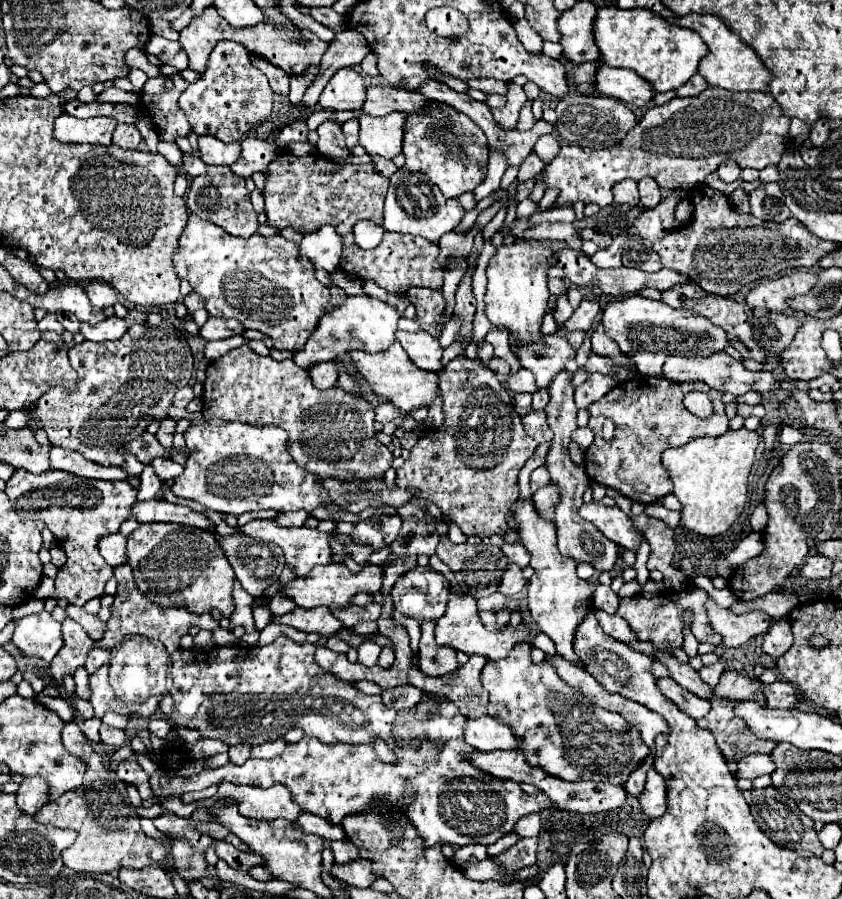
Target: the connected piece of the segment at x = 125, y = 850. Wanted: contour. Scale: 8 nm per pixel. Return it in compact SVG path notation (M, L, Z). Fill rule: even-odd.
M110 769L106 779L88 779L82 787L68 791L64 797L48 801L34 819L44 825L78 833L78 843L62 851L64 865L78 873L112 873L120 867L148 867L152 863L166 867L166 847L144 835L136 809L126 795L126 785Z

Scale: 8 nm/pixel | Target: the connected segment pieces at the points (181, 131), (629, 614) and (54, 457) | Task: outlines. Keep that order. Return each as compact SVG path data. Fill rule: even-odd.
M179 73L170 77L164 77L164 75L152 77L142 87L142 93L140 93L142 113L140 115L148 117L150 123L154 123L160 141L174 143L176 139L190 135L190 125L184 113L180 113L178 109L178 97L186 87L188 87L188 81L184 81ZM168 79L174 83L172 89L164 89L164 81Z
M688 585L680 591L662 591L656 597L644 597L644 595L622 597L620 607L618 607L618 615L628 621L630 629L636 633L638 641L652 643L656 651L660 649L660 653L674 655L672 647L682 649L682 643L684 643L684 611L692 613L690 629L700 643L712 643L712 645L724 643L722 635L714 633L710 627L708 613L706 613L706 601L708 601L708 593L704 589L700 589L696 585Z
M62 447L50 449L50 469L66 471L72 475L76 473L78 477L86 477L86 479L104 479L104 481L122 481L128 477L118 467L104 467L104 465L92 463L92 461L84 459L80 453L68 451Z

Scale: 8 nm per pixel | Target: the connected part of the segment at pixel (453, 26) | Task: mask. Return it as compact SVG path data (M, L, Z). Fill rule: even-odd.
M436 7L426 13L426 25L440 37L460 37L468 31L468 19L452 7Z

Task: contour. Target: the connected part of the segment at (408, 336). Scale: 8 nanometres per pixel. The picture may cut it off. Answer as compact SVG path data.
M396 331L396 339L408 353L408 357L414 361L416 367L424 371L434 371L440 373L444 369L442 365L442 347L438 339L434 339L426 331L416 331L416 333L406 333L406 331Z

